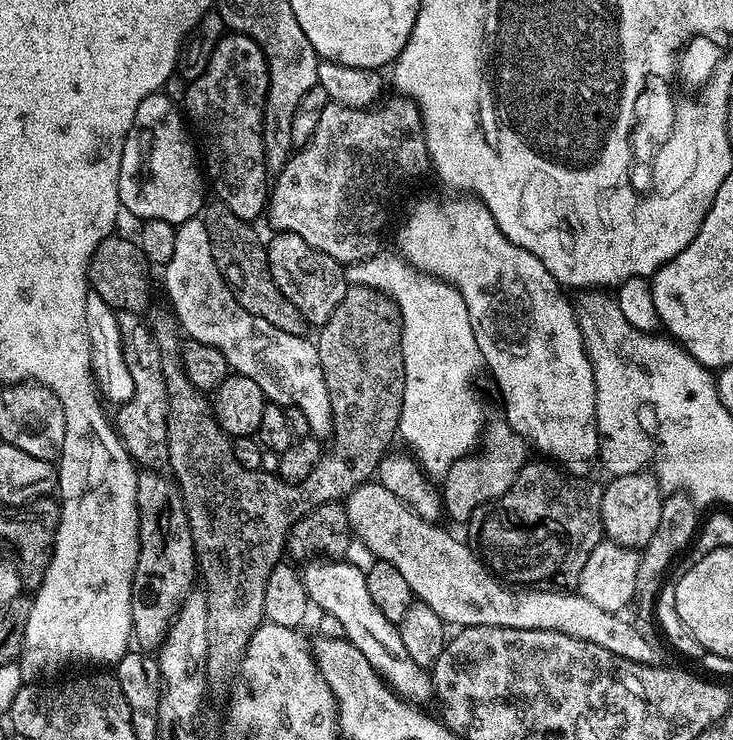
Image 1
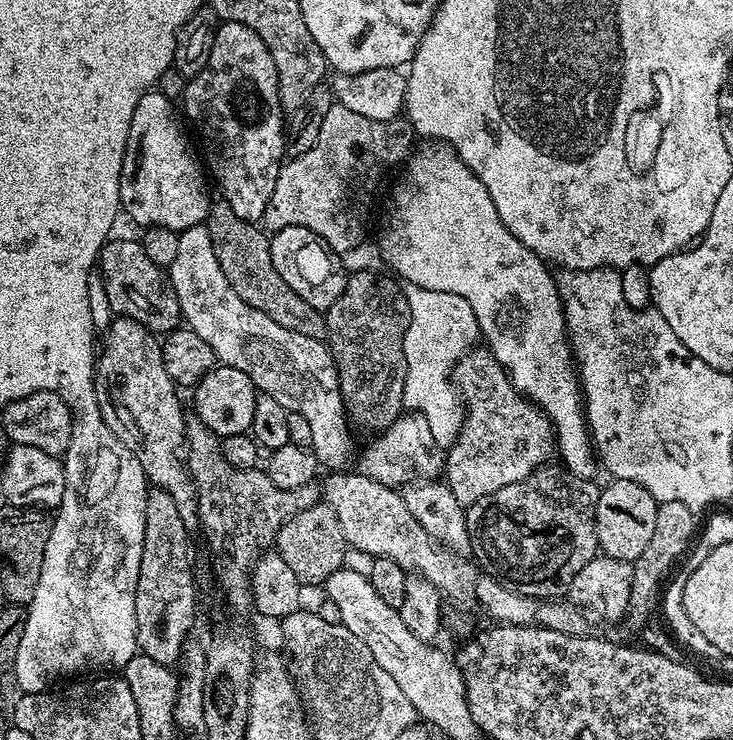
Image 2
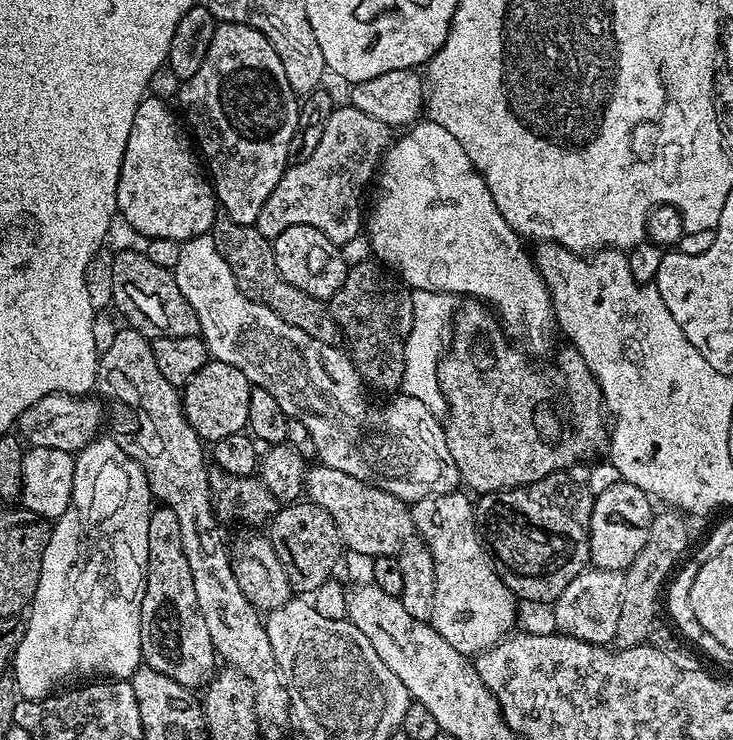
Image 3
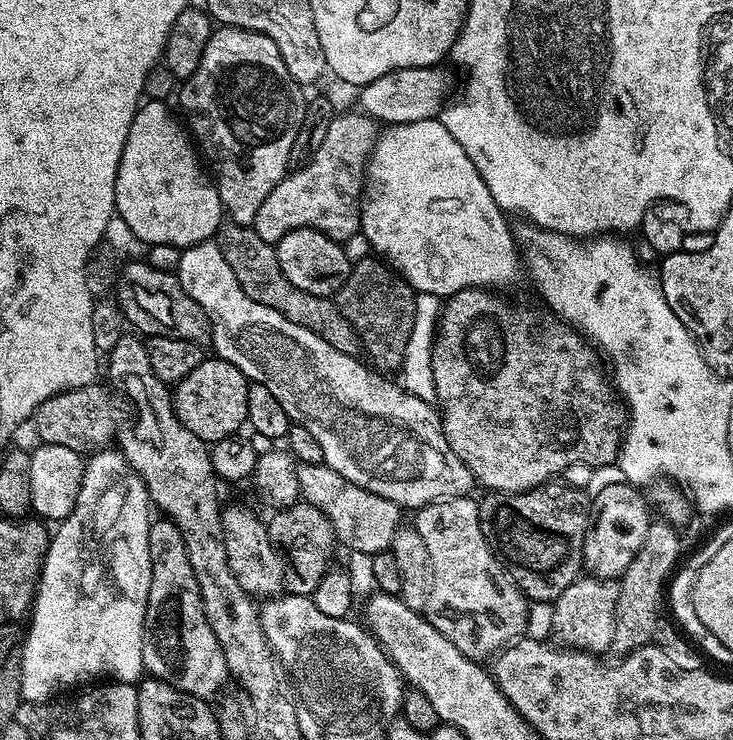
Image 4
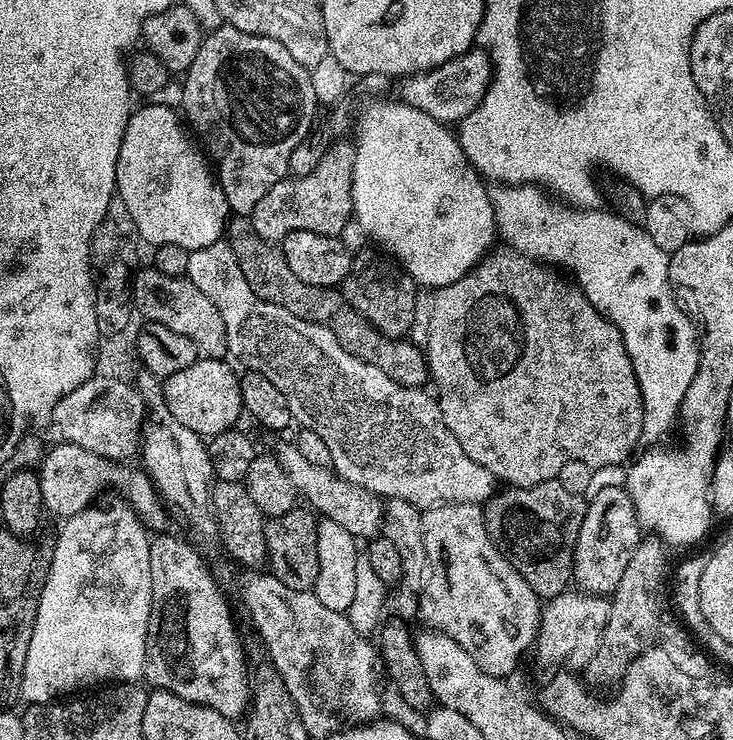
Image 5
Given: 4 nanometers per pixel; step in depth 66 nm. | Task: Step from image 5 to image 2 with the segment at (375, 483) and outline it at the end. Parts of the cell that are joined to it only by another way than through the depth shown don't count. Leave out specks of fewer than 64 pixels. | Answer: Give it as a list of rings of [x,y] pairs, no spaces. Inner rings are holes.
[[[204,224],[180,233],[170,279],[183,323],[198,334],[198,338],[210,342],[220,364],[245,372],[257,390],[274,398],[274,402],[282,402],[288,413],[302,414],[310,425],[311,449],[316,453],[317,461],[321,465],[329,464],[329,469],[339,469],[343,465],[340,463],[348,456],[352,436],[348,433],[350,421],[340,398],[336,363],[332,361],[327,343],[306,338],[306,334],[294,334],[294,330],[278,326],[274,318],[266,318],[266,314],[242,302],[242,298],[234,294],[234,286],[230,286],[226,274],[222,274],[218,258],[214,258],[214,242],[210,242]],[[419,414],[400,415],[389,428],[369,440],[372,441],[360,452],[358,471],[363,476],[374,478],[391,488],[420,482],[425,478],[439,477],[446,463],[441,449],[436,447],[434,438],[426,426],[426,418]]]

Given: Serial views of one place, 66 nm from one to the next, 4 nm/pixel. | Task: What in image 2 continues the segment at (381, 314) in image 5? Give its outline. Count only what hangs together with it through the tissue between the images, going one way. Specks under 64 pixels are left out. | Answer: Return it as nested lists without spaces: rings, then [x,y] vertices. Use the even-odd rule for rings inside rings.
[[[369,270],[366,272],[351,273],[345,279],[342,294],[338,294],[338,298],[326,309],[324,316],[324,331],[326,333],[326,343],[328,351],[332,354],[332,361],[336,363],[336,373],[340,379],[340,398],[344,401],[344,411],[351,423],[356,424],[366,431],[372,432],[368,434],[379,434],[402,415],[405,411],[404,406],[404,387],[406,386],[406,354],[404,353],[404,339],[406,338],[406,330],[410,326],[410,306],[404,297],[404,288],[391,275],[383,276],[383,271]]]

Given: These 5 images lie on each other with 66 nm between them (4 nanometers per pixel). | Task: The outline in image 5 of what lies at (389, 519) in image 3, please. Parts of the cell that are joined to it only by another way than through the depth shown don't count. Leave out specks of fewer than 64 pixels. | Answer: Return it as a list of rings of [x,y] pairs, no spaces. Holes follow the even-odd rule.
[[[288,442],[288,444],[282,445],[280,452],[278,451],[278,459],[282,470],[286,470],[290,482],[294,482],[297,497],[313,513],[338,523],[355,538],[362,538],[362,536],[371,538],[381,535],[385,519],[384,504],[379,497],[372,495],[354,482],[343,480],[332,468],[314,466],[297,450],[295,443]]]

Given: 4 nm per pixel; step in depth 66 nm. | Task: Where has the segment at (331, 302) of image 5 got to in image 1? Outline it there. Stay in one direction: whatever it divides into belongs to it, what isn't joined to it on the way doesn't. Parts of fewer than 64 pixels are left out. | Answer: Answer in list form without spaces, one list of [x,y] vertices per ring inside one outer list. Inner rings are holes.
[[[218,199],[205,203],[202,219],[206,234],[210,234],[210,250],[214,262],[242,310],[254,314],[254,318],[263,318],[270,322],[270,326],[278,326],[278,330],[286,330],[286,334],[307,337],[310,331],[309,322],[302,310],[298,310],[298,306],[294,306],[294,302],[290,302],[290,298],[286,298],[282,290],[278,290],[270,274],[265,241],[256,237],[256,232],[252,229],[255,227],[249,221],[238,218],[238,214],[230,210],[230,206]]]

